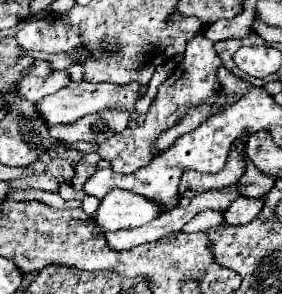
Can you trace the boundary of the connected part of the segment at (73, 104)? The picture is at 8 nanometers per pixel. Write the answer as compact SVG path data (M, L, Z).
M69 82L65 88L61 88L59 92L51 94L51 96L45 96L41 98L35 108L39 112L39 116L45 120L47 126L53 126L53 124L71 124L87 114L93 114L93 112L99 112L103 108L127 108L133 118L137 118L135 110L133 110L133 104L143 98L139 94L139 84L127 84L127 86L115 86L115 84L93 84L93 82Z

